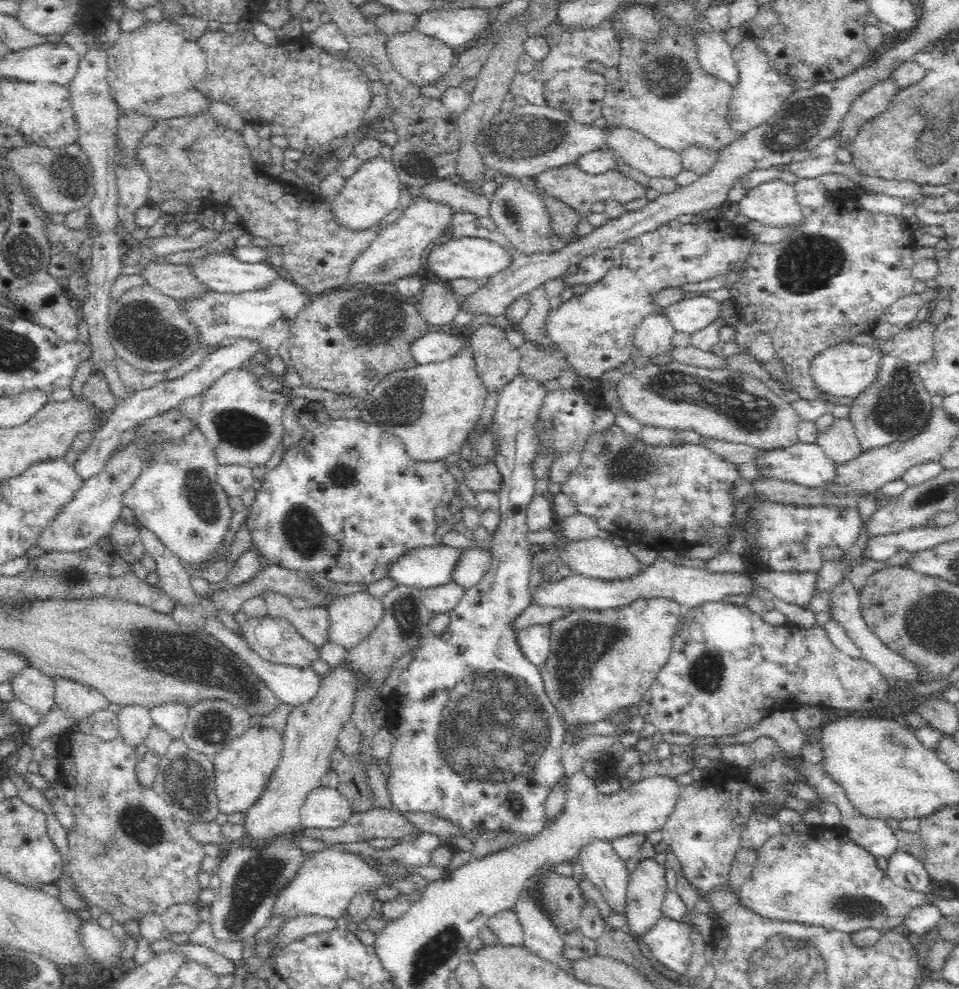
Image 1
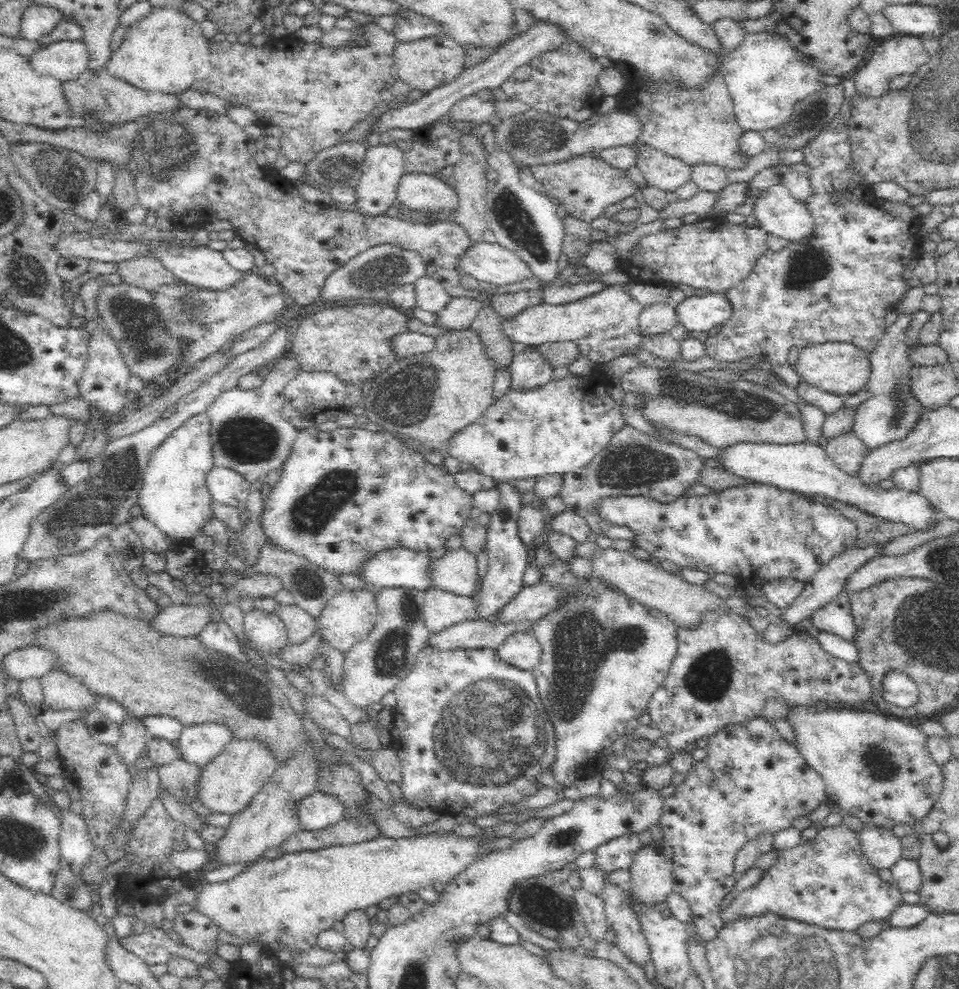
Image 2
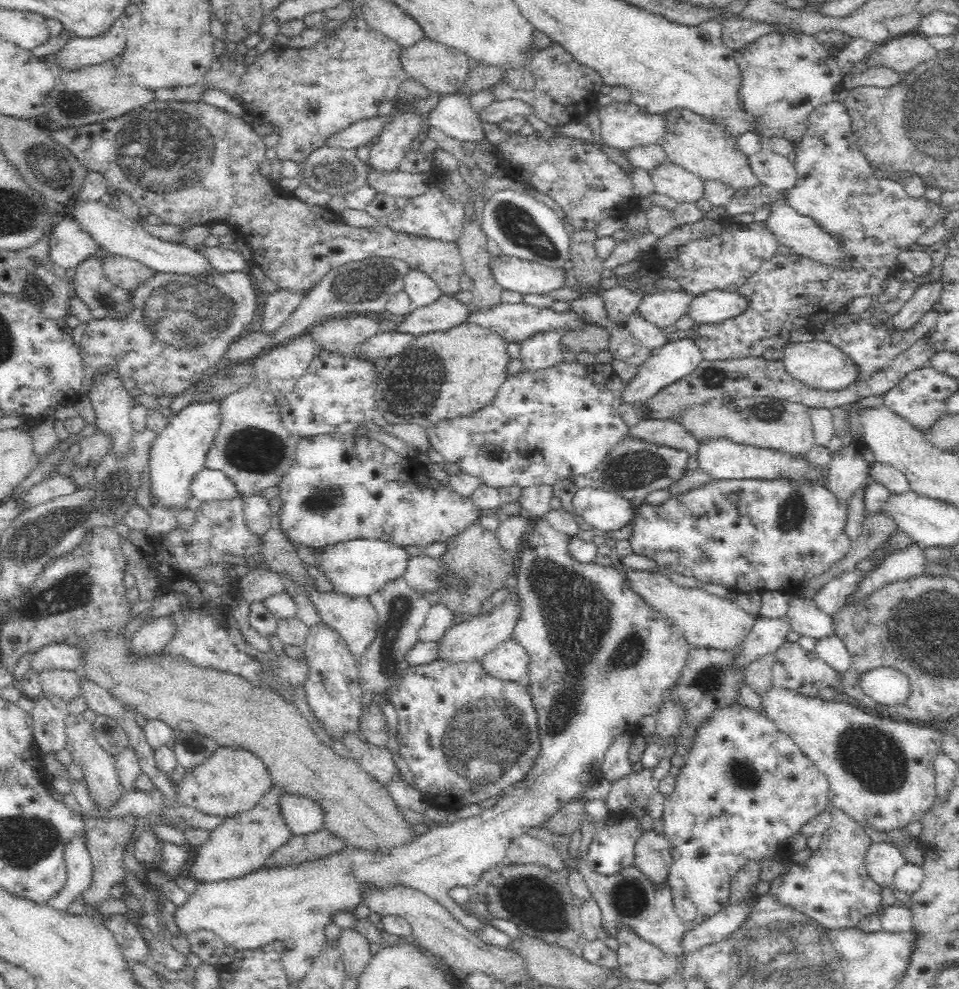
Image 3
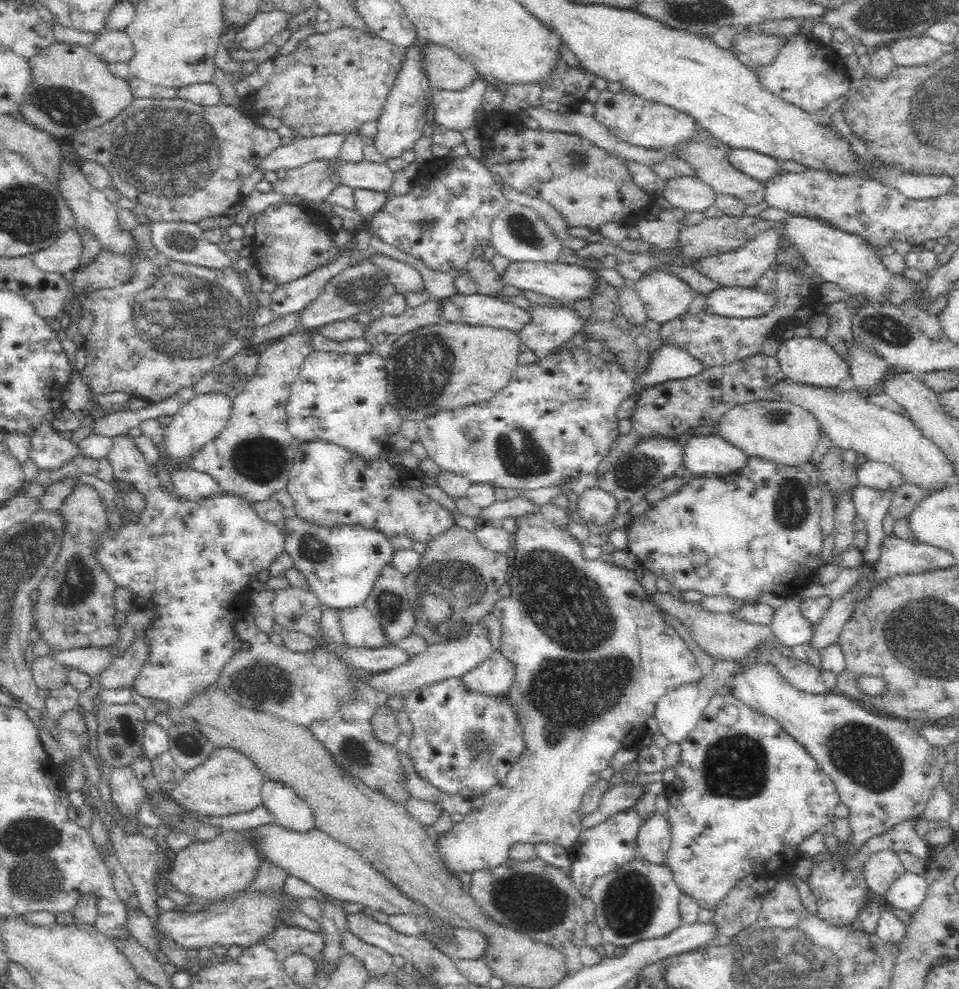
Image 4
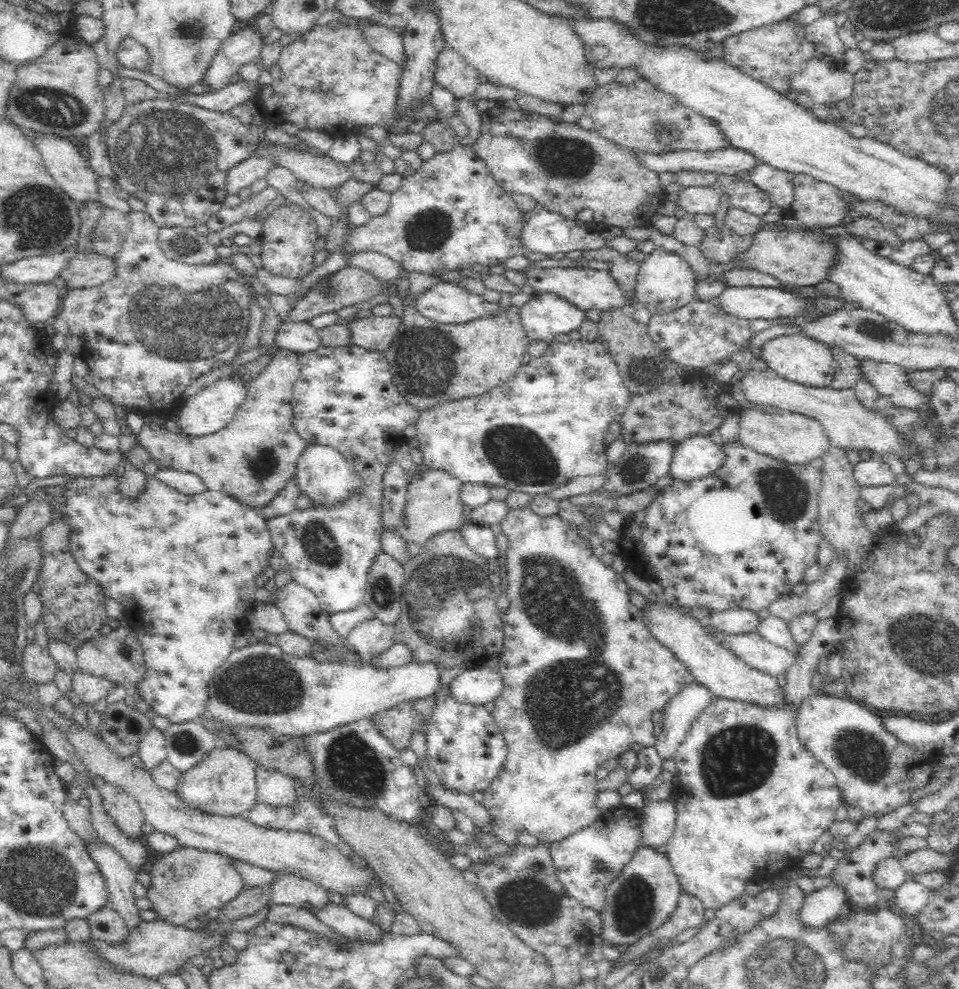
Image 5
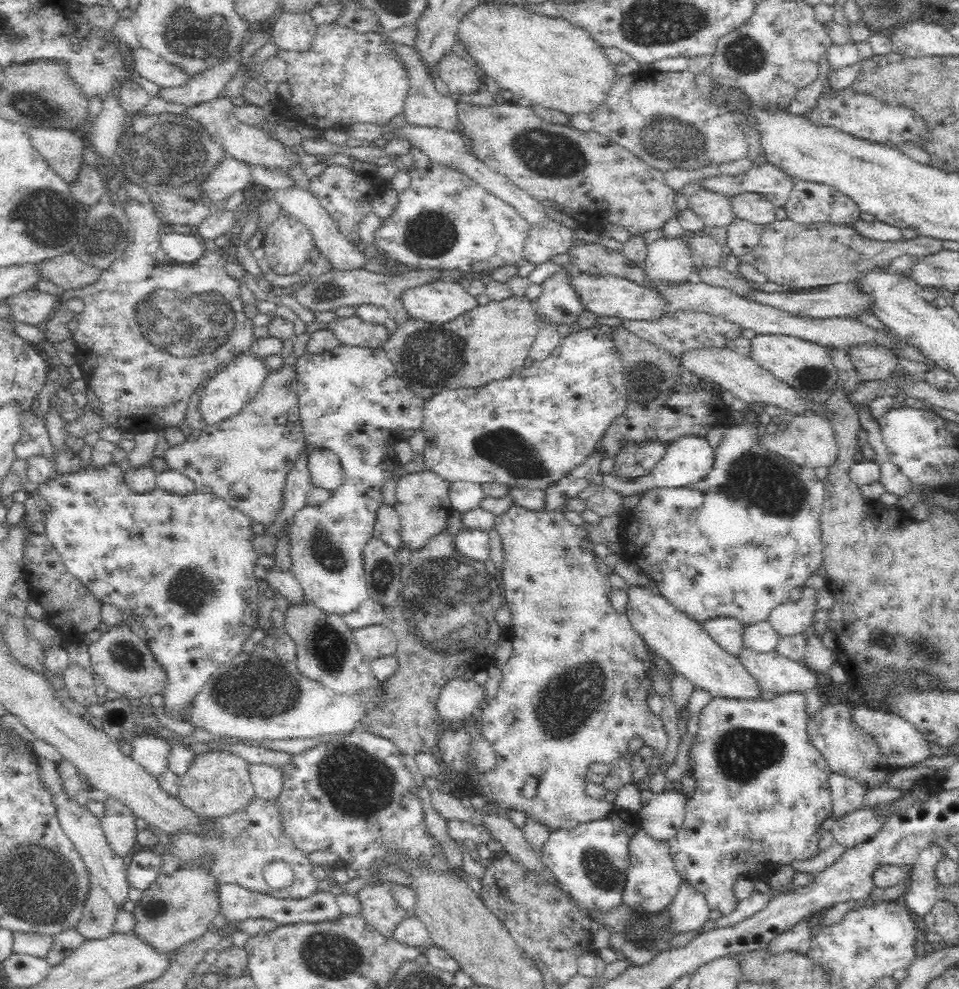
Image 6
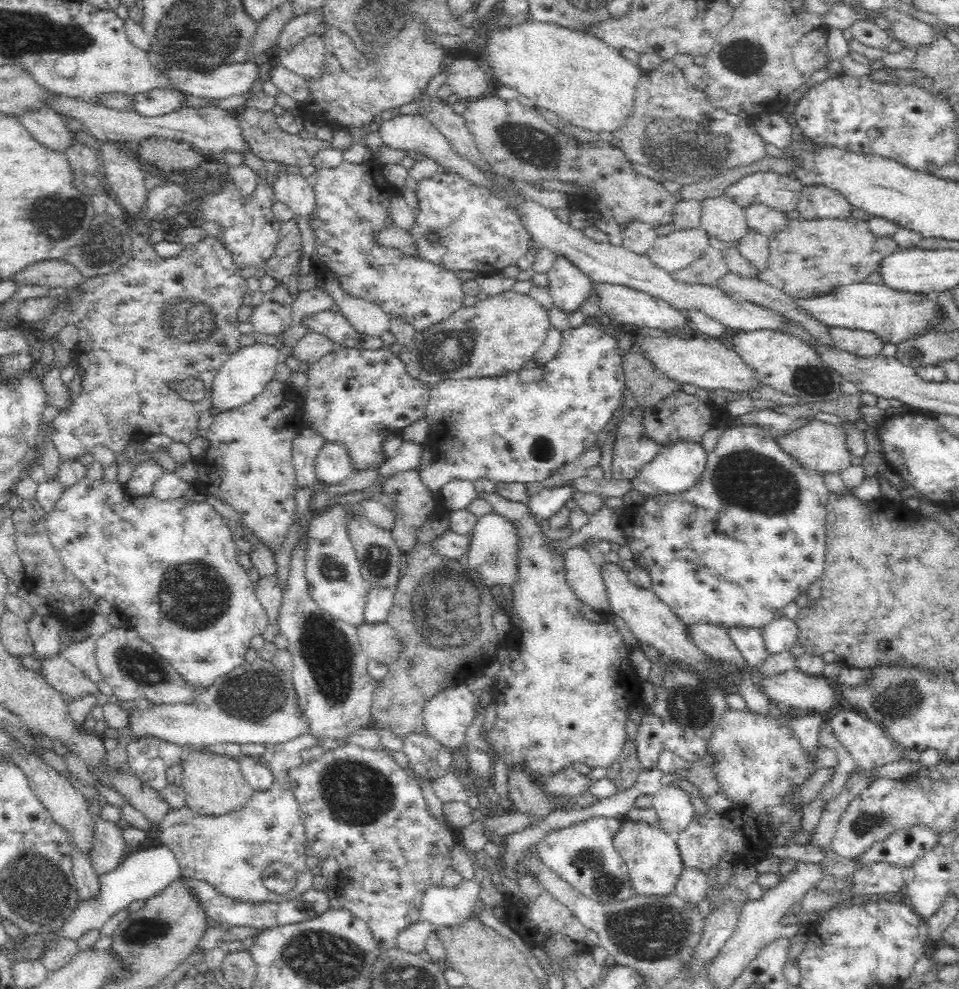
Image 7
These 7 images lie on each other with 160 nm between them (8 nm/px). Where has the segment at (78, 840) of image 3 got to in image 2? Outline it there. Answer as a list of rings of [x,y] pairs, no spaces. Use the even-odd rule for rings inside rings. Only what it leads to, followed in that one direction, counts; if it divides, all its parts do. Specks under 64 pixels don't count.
[[[69,809],[59,812],[60,834],[59,850],[62,858],[80,874],[80,868],[90,860],[96,850],[92,837],[86,830],[86,822],[81,815],[73,814]]]

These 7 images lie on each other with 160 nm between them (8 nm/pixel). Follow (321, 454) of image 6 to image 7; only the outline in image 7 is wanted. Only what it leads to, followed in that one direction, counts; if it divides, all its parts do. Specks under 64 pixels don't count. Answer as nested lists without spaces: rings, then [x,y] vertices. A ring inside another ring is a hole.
[[[326,441],[315,458],[315,477],[331,486],[340,484],[352,474],[348,453],[336,442]]]

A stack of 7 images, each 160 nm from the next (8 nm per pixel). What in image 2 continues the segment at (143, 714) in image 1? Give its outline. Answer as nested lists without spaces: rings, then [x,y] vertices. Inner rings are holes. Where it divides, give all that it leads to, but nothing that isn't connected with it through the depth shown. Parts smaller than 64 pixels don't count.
[[[128,713],[124,720],[119,724],[120,736],[116,744],[118,754],[122,757],[122,762],[128,766],[133,766],[138,759],[148,737],[146,725],[142,723],[140,717],[136,717]]]

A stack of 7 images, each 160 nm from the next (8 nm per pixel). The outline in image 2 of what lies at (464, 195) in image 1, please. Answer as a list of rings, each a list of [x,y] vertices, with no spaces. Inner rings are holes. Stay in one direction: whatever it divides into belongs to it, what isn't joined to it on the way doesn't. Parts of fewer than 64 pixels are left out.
[[[404,173],[396,188],[397,204],[404,204],[405,208],[411,212],[454,212],[458,208],[458,193],[454,186],[446,184],[444,180],[439,180],[436,175]]]

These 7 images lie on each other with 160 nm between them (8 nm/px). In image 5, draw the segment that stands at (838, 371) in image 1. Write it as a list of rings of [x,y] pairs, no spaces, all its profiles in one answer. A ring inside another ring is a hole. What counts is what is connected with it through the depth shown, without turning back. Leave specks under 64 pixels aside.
[[[802,334],[778,336],[764,343],[761,357],[771,371],[791,382],[818,388],[831,387],[836,375],[836,362],[826,344]]]

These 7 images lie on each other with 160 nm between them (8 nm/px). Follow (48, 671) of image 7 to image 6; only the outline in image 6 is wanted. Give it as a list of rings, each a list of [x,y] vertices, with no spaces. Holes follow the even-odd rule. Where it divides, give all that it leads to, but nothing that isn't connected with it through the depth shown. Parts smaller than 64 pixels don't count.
[[[71,662],[62,674],[62,679],[65,684],[65,696],[72,697],[86,708],[102,701],[96,692],[94,675],[86,668]]]

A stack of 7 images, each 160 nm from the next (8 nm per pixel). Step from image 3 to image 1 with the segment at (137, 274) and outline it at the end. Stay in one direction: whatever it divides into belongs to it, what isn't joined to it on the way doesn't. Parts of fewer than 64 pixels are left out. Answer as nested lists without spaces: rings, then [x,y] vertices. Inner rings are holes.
[[[149,261],[139,274],[146,280],[146,283],[160,289],[160,292],[166,296],[183,302],[200,298],[202,294],[211,291],[205,282],[198,279],[190,265]]]

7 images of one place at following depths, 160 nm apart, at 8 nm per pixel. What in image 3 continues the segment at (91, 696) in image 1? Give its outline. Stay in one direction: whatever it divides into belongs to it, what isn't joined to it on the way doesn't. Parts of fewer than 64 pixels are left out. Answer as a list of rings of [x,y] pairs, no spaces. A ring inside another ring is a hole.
[[[42,670],[39,674],[41,694],[45,698],[74,697],[74,700],[81,694],[80,673],[71,670]]]

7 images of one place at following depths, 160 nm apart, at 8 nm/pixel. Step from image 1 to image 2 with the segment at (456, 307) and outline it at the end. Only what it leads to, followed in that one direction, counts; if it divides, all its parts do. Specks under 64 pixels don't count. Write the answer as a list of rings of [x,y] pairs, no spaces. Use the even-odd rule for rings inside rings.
[[[427,274],[414,282],[414,288],[416,289],[415,297],[418,308],[424,312],[432,312],[432,314],[438,315],[442,312],[453,297],[446,292],[439,280]]]

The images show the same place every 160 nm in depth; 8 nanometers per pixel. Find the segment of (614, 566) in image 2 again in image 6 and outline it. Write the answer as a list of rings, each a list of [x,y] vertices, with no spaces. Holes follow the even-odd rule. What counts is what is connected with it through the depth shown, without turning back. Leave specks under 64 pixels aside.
[[[743,645],[737,657],[740,659],[740,662],[751,671],[754,677],[758,679],[758,682],[762,685],[762,689],[768,692],[778,694],[798,689],[806,692],[808,689],[818,686],[818,673],[810,670],[802,661],[786,657],[786,655],[780,653],[778,649],[762,652]]]

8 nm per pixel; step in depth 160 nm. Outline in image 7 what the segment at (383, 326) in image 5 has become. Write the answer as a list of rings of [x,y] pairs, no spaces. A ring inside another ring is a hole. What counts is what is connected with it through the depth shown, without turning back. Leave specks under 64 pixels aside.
[[[331,309],[308,315],[301,325],[310,331],[324,334],[342,347],[377,350],[387,346],[382,336],[366,336],[359,333],[342,313]]]

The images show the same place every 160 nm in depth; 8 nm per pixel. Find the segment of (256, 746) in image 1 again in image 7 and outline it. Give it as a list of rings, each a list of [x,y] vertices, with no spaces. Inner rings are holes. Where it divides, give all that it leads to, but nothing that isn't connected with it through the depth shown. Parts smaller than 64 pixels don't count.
[[[192,750],[182,763],[185,806],[196,814],[218,816],[241,809],[255,793],[240,770],[238,758],[206,750]]]

